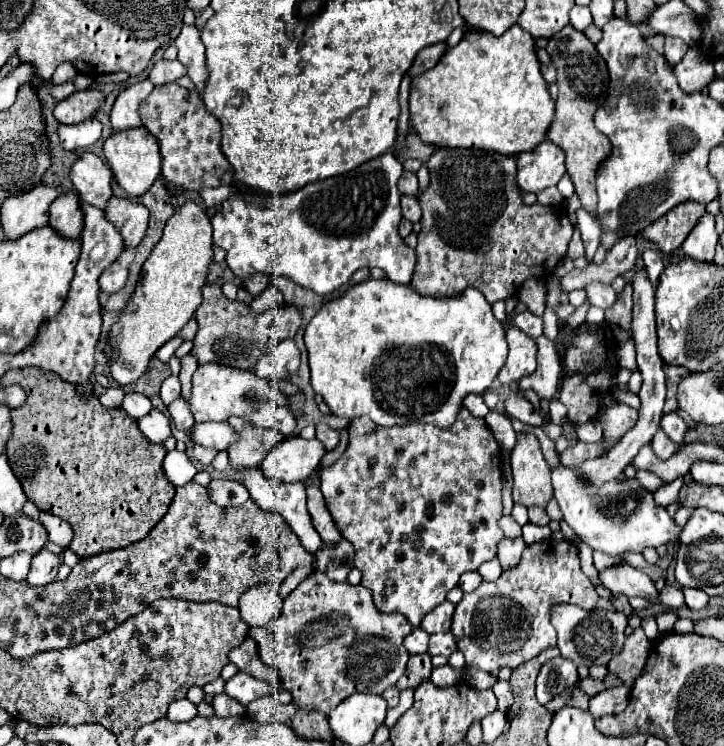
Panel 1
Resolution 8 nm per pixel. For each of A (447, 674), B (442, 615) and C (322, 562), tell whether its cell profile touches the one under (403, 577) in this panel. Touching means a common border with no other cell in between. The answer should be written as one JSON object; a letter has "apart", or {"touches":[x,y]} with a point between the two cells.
{"A":"apart","B":{"touches":[431,611]},"C":{"touches":[353,549]}}

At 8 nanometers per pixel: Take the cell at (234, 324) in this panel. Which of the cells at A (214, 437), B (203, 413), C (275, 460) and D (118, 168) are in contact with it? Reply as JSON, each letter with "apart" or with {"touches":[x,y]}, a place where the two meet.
{"A":"apart","B":{"touches":[226,365]},"C":"apart","D":"apart"}

